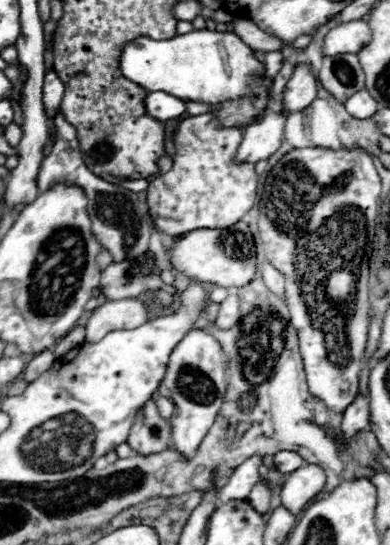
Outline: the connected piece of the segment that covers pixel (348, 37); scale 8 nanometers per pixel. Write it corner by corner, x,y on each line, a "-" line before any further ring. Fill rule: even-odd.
364,19
340,23
328,31
324,37
324,55
340,55
340,53
358,53
366,43
370,43
372,33

